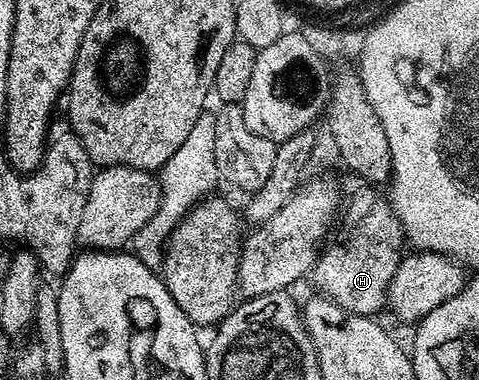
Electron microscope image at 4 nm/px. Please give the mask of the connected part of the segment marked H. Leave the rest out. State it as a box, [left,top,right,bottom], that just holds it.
[309,175,405,317]

